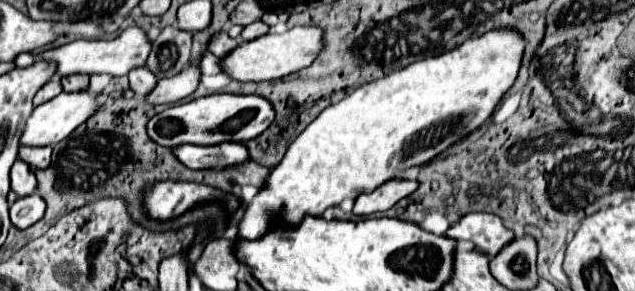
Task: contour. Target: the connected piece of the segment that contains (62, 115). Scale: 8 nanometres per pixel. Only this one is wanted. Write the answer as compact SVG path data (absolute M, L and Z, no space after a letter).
M87 90L81 92L61 92L59 96L55 96L53 100L37 106L31 114L31 118L27 120L27 128L21 136L21 144L25 146L51 146L57 144L61 140L65 140L77 126L81 126L85 120L89 120L103 104L103 98L99 94L93 94Z

